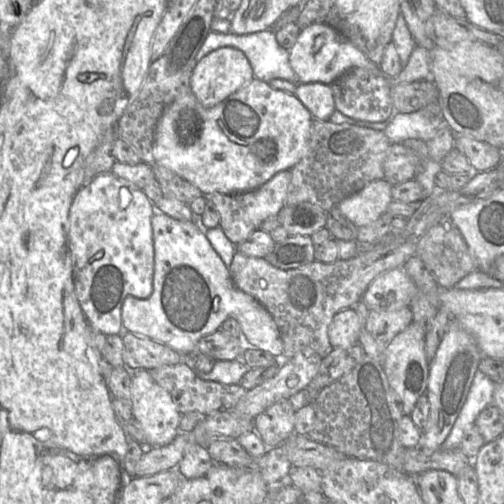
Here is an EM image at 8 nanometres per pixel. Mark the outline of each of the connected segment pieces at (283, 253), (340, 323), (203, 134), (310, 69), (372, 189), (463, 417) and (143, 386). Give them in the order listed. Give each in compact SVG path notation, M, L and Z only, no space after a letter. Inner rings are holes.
M308 235L289 236L275 243L273 250L264 257L271 265L282 270L300 268L315 260L315 245Z
M352 307L337 312L328 326L328 337L333 349L348 348L358 343L359 335L360 319Z
M253 78L249 83L231 94L228 98L217 105L207 108L204 107L196 98L191 88L182 91L175 100L164 110L160 117L155 131L153 144L153 165L161 165L181 178L187 180L196 186L204 196L210 196L215 193L220 194L241 194L255 190L269 181L276 173L289 170L296 165L308 150L310 138L310 129L313 117L303 103L292 93L274 89L268 82Z
M314 23L302 29L294 46L289 50L289 63L300 83L319 82L331 85L351 68L364 68L373 74L382 73L356 46L335 28L325 23Z
M385 180L372 181L344 198L336 207L357 227L368 225L387 212L388 205L393 201L392 187Z
M477 369L466 401L441 449L453 450L460 446L467 430L475 427L480 412L492 405L495 383Z
M147 370L132 371L131 403L133 419L142 426L147 448L165 446L178 435L178 424L182 414L177 409L171 395L154 381Z

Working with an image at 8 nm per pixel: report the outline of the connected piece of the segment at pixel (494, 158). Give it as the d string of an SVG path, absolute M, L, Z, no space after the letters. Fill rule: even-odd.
M464 135L454 136L454 148L462 153L476 172L485 172L499 165L499 149Z

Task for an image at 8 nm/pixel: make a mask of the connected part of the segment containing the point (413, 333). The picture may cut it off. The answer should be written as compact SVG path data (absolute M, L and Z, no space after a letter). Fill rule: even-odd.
M412 322L391 340L385 350L382 367L390 387L400 399L403 415L410 416L418 399L426 392L430 363L425 354L425 338L421 326Z

